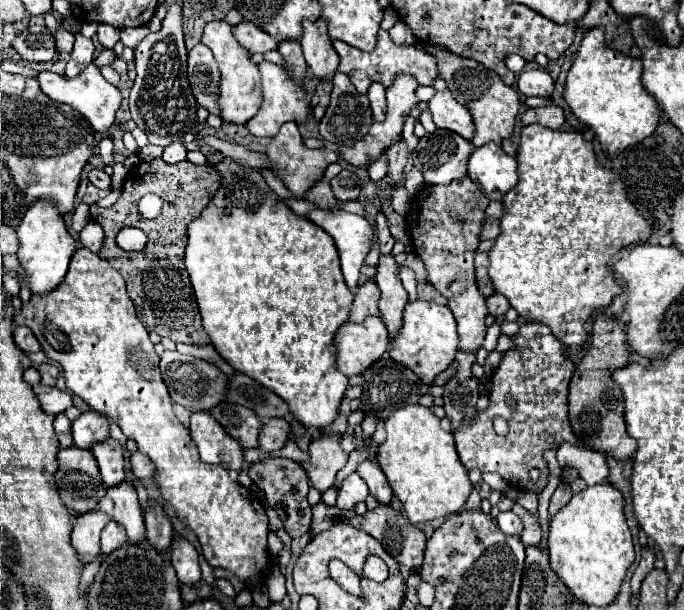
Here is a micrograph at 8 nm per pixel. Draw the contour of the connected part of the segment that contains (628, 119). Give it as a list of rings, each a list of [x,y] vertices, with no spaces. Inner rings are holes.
[[[592,29],[584,35],[564,83],[564,101],[572,113],[594,131],[606,157],[616,157],[626,147],[650,137],[660,123],[660,109],[644,91],[640,75],[642,61],[610,51],[600,29]]]

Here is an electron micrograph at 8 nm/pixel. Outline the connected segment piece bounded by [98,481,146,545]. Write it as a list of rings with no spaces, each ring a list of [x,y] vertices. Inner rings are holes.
[[[120,483],[116,487],[110,487],[106,495],[100,499],[98,509],[104,511],[112,521],[120,523],[126,529],[128,543],[136,545],[142,543],[146,537],[146,527],[144,527],[144,517],[142,509],[138,505],[136,491],[130,483]]]

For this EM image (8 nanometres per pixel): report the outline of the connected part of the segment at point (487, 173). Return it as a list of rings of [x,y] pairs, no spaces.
[[[486,143],[484,147],[474,149],[468,159],[468,177],[484,189],[488,199],[500,201],[518,183],[516,159],[506,155],[504,149],[496,143]]]

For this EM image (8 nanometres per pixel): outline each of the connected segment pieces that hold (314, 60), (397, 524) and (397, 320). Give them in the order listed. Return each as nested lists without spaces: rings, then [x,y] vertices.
[[[304,21],[304,33],[300,39],[304,59],[308,63],[308,69],[318,77],[328,77],[328,55],[330,55],[330,75],[338,69],[338,55],[332,49],[332,41],[326,35],[326,25],[322,21]]]
[[[378,505],[374,511],[366,511],[366,515],[356,515],[354,511],[344,513],[342,519],[350,525],[354,525],[356,529],[366,531],[368,535],[372,535],[374,539],[378,539],[382,543],[382,547],[404,567],[410,569],[418,569],[424,561],[424,547],[426,547],[426,535],[424,531],[420,531],[416,525],[412,525],[402,513],[394,511],[388,505]]]
[[[392,255],[380,259],[374,281],[382,293],[378,303],[380,319],[384,321],[390,339],[394,339],[394,335],[398,335],[402,327],[402,319],[404,319],[402,313],[404,313],[404,305],[408,303],[408,293],[402,287],[402,281],[398,277],[398,265]]]

